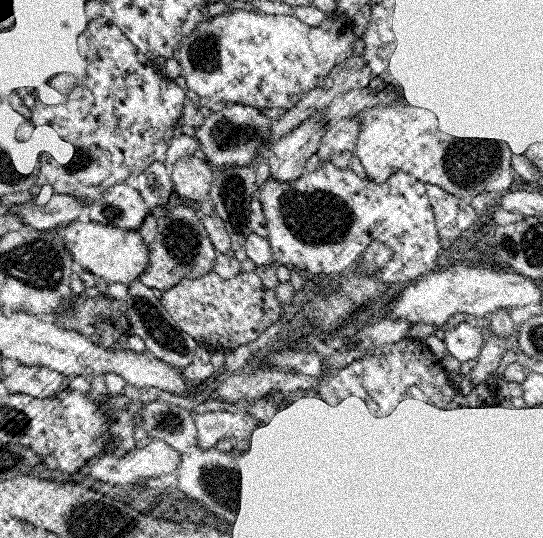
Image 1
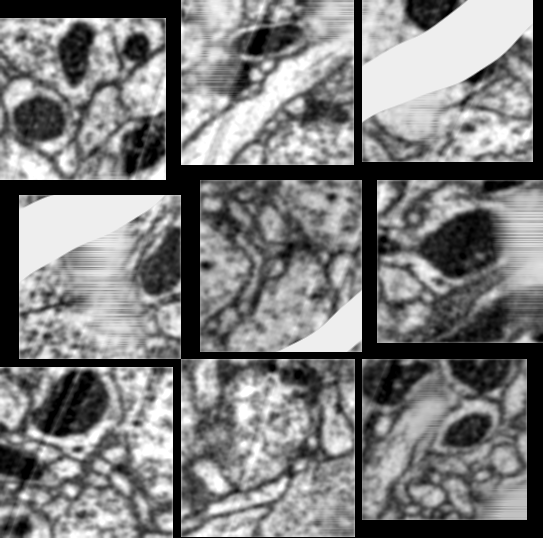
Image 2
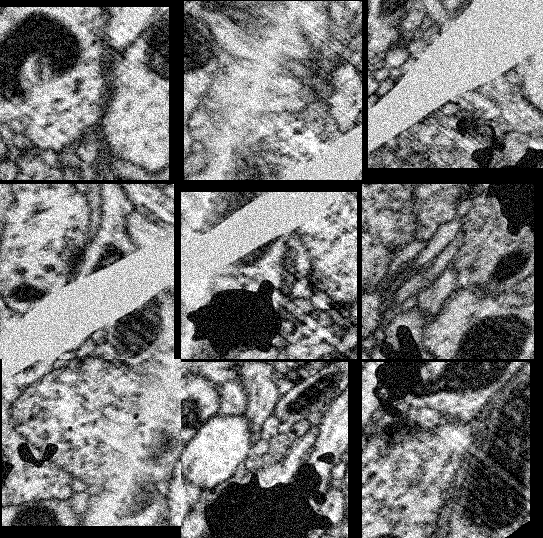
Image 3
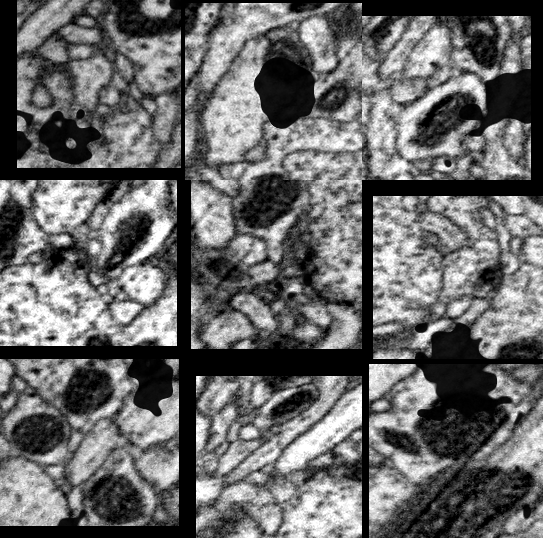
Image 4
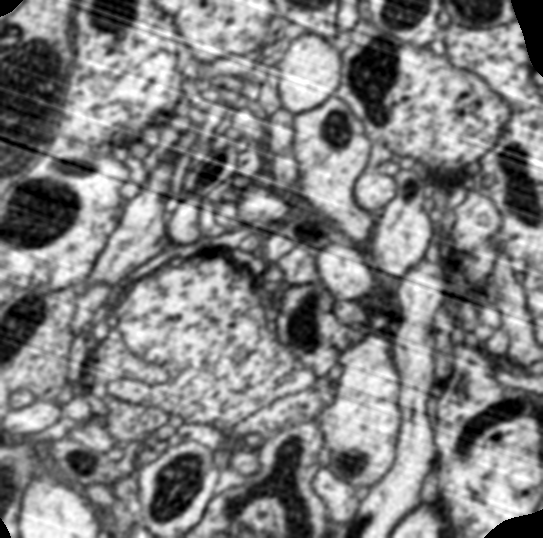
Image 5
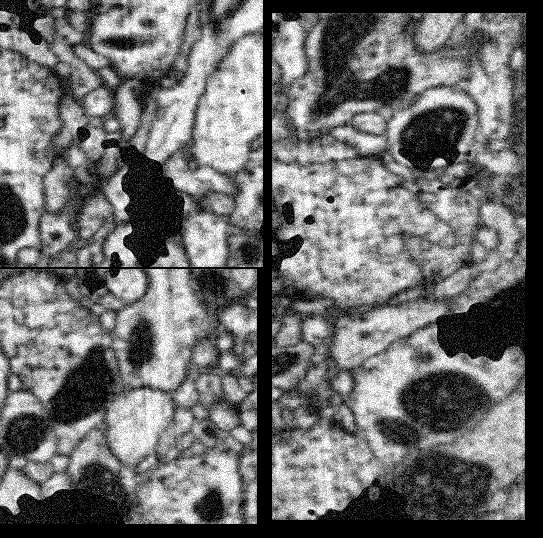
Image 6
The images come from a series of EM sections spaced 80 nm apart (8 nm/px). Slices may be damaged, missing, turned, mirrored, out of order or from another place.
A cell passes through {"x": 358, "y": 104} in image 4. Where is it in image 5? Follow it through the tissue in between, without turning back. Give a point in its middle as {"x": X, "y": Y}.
{"x": 279, "y": 499}

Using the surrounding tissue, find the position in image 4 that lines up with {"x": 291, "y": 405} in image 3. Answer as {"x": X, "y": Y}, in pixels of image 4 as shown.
{"x": 260, "y": 414}

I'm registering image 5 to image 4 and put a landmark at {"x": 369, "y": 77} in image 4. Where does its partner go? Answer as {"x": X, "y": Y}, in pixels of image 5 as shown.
{"x": 261, "y": 503}

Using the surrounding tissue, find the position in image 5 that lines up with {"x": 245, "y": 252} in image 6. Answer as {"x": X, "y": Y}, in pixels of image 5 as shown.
{"x": 293, "y": 274}

